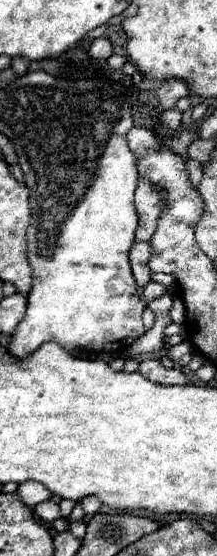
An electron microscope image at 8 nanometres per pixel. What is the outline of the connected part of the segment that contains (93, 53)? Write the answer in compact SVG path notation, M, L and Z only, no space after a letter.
M94 39L88 53L94 59L108 59L114 53L114 47L112 47L112 43L108 39Z

